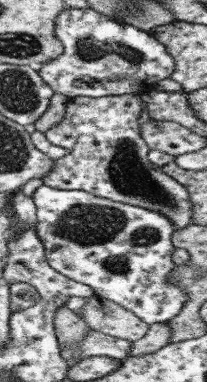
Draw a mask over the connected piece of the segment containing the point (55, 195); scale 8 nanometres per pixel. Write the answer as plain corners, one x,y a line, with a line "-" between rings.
45,184
39,186
33,193
32,197
37,207
37,220
35,222
36,233
40,236
41,242
44,244
45,256
51,268
64,274
71,280
90,286
94,290
95,295
106,298
107,300
133,312
137,318
141,318
141,321
149,326
156,323
167,323
169,320
173,320
173,317
178,316
181,312
181,308
183,308
183,305
187,300
187,295
182,288
179,288
176,284
168,281
168,274
176,266
171,260
171,255
175,250
175,246
173,246
172,243
172,234
175,228
168,216
165,216
162,212
147,210
147,208
136,207
122,202
115,202
114,200
109,200
105,197
95,196
90,192
51,188

